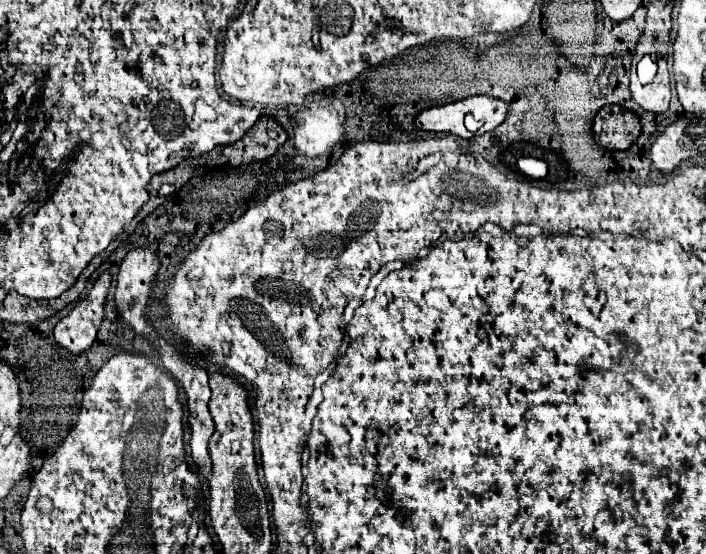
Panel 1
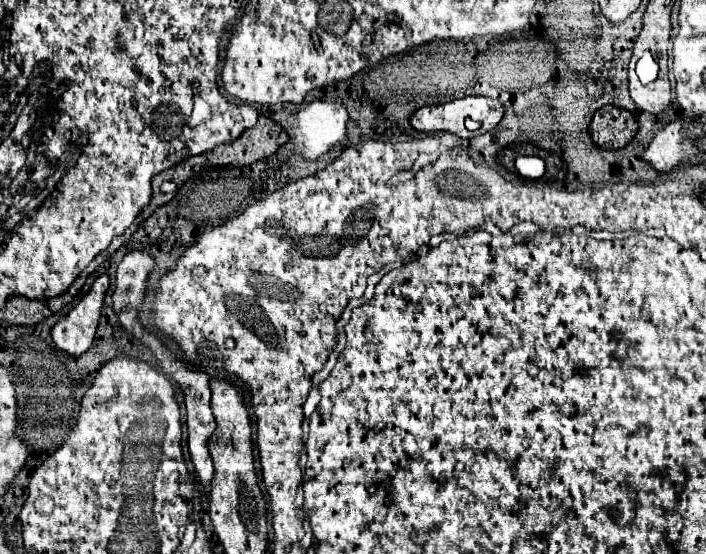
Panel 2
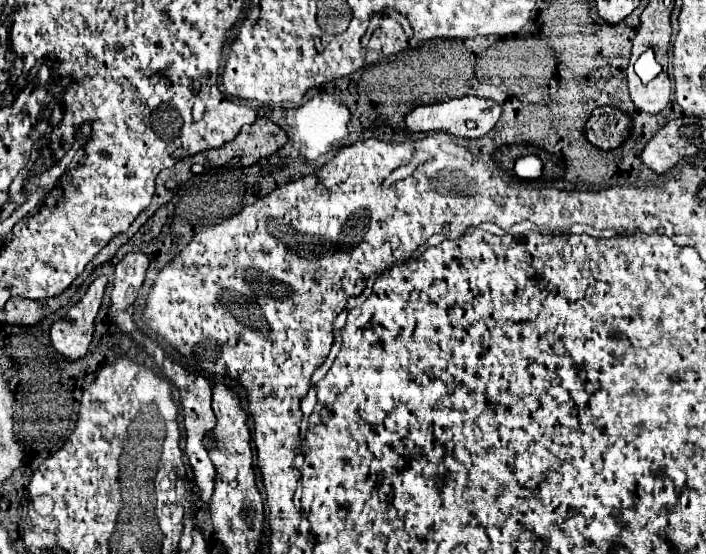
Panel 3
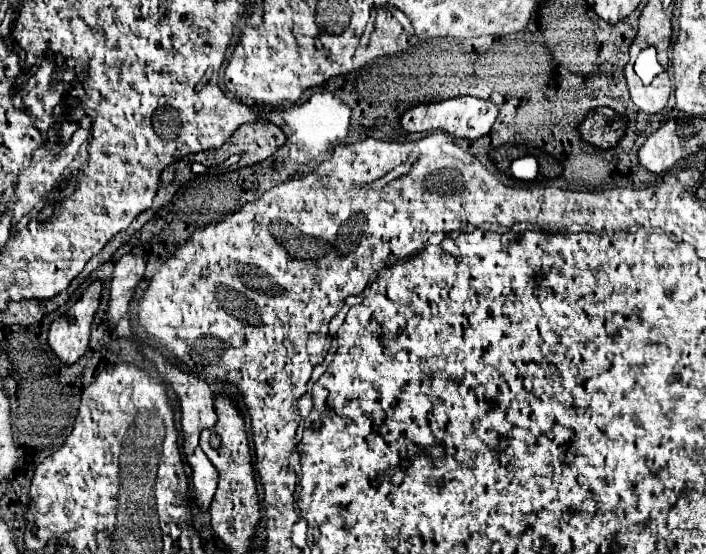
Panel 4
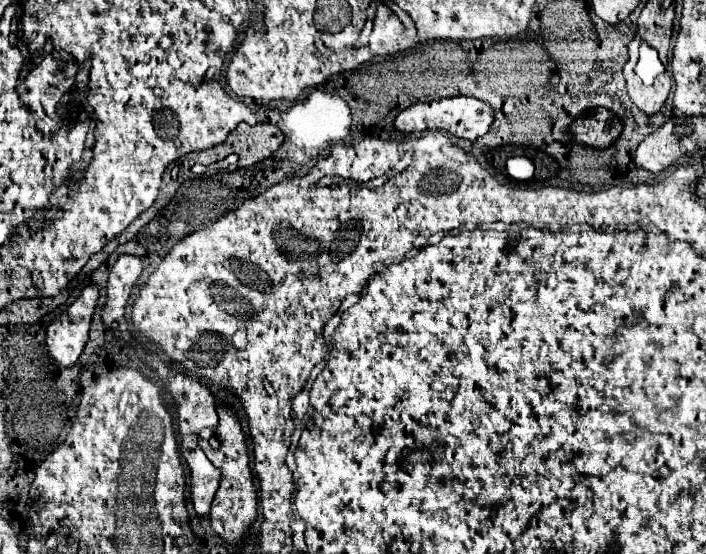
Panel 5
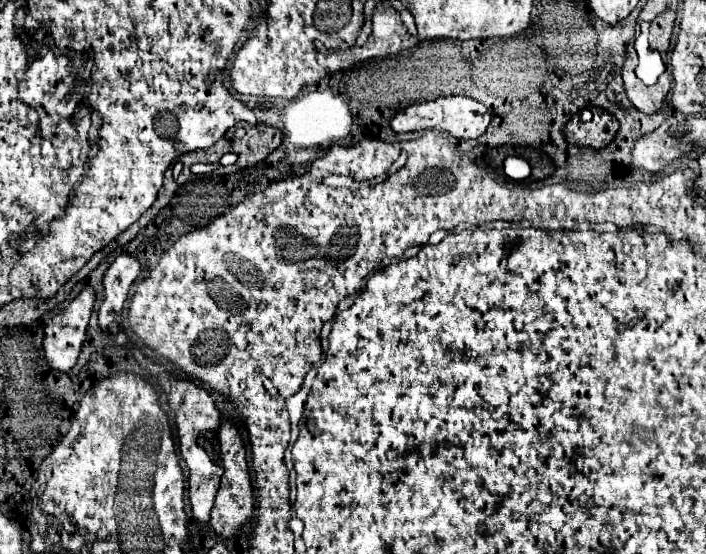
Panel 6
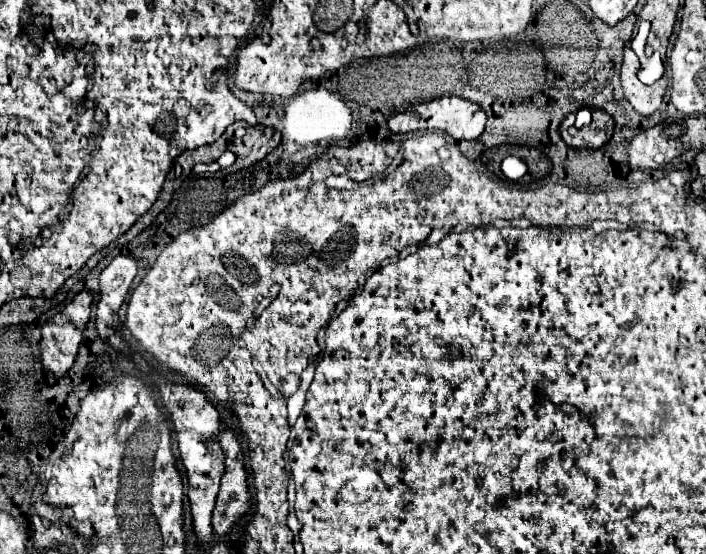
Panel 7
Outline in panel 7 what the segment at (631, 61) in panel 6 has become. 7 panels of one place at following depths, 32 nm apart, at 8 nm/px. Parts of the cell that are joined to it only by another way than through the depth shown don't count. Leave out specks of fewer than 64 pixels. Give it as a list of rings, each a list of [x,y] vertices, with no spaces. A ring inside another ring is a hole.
[[[624,50],[624,64],[622,64],[624,96],[634,106],[634,110],[638,110],[644,116],[650,116],[652,112],[658,110],[658,106],[668,90],[668,78],[664,76],[656,84],[646,86],[636,76],[638,68],[640,68],[640,62],[638,62],[638,56],[634,54],[634,50]]]

